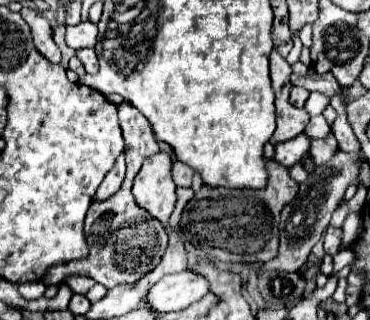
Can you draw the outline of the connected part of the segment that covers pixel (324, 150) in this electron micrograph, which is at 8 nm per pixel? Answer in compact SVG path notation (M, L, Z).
M330 132L324 140L312 140L312 146L310 146L308 154L310 154L310 158L314 160L314 164L318 166L318 164L328 162L328 160L334 156L336 150L338 150L336 138L334 138L334 134Z

